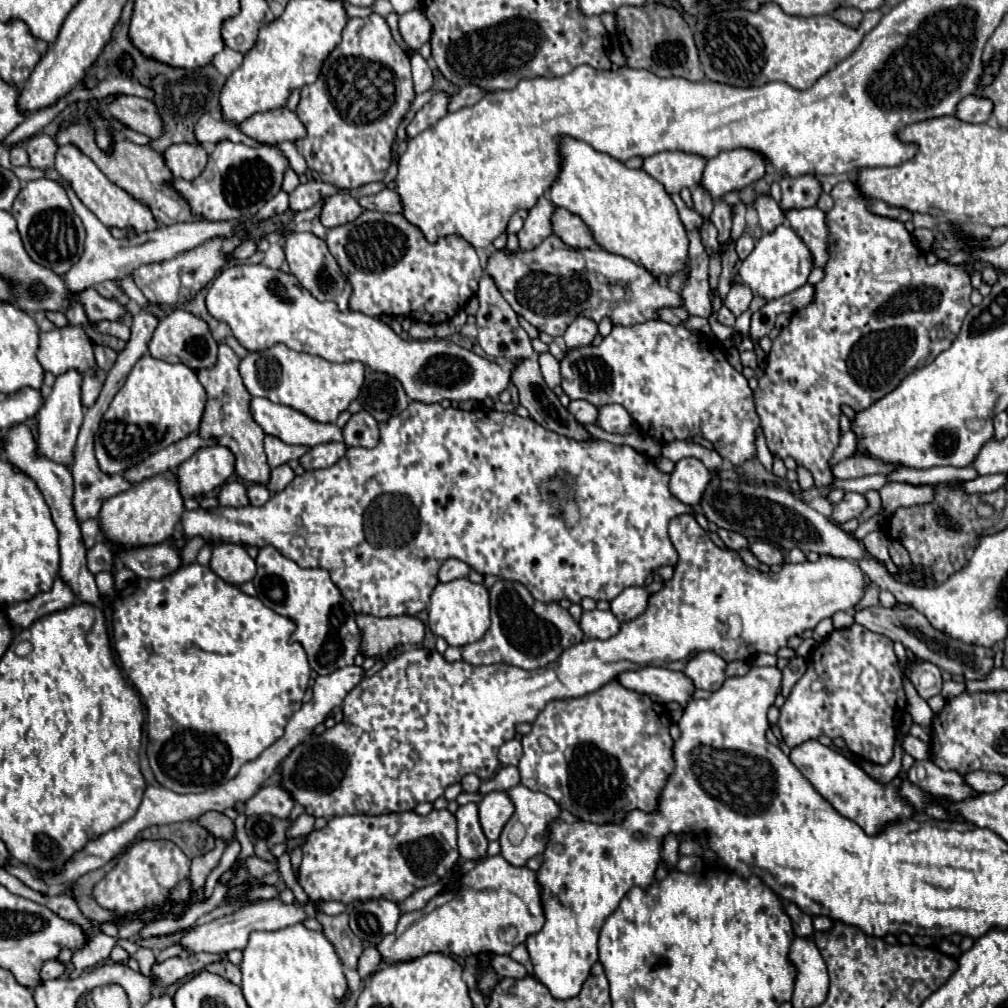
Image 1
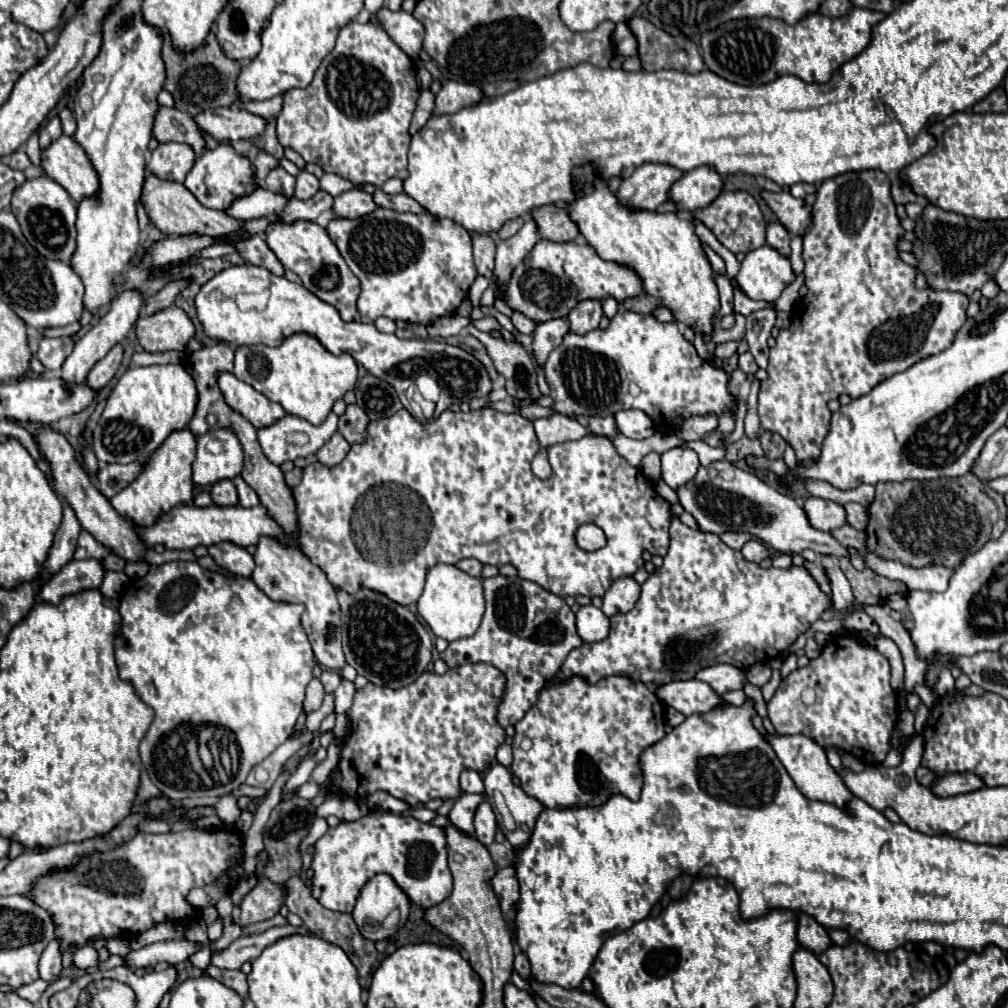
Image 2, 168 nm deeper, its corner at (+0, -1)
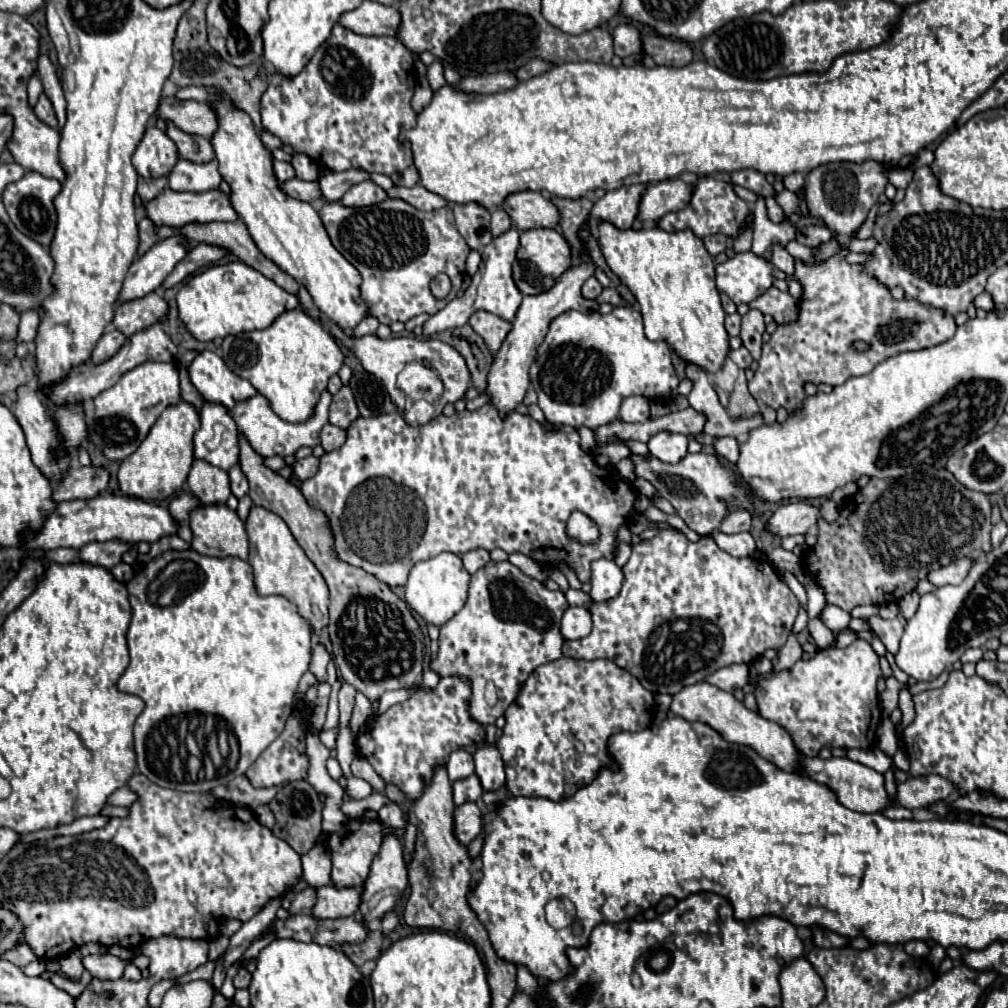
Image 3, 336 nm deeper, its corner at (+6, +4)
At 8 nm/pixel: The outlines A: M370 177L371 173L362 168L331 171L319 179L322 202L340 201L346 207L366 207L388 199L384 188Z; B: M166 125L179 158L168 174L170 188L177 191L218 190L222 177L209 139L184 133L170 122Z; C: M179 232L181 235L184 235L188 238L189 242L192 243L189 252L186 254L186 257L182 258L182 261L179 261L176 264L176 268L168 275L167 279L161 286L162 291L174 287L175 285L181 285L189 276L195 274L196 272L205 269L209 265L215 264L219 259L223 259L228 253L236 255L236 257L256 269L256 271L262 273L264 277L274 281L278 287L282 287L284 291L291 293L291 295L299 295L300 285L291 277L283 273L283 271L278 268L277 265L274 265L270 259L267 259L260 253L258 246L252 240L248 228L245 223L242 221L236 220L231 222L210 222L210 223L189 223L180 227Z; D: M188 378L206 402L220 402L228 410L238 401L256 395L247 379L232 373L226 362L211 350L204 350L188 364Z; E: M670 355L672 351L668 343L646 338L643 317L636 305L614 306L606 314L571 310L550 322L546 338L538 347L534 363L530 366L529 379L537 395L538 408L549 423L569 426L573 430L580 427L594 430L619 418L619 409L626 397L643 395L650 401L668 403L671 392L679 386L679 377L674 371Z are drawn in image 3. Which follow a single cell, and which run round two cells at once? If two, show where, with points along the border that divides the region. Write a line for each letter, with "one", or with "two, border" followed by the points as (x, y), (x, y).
A: two, border (369, 180), (361, 180), (354, 184), (340, 200)
B: two, border (215, 158), (199, 163), (185, 158), (179, 159)
C: two, border (192, 244), (198, 242), (218, 244), (229, 252)
D: one
E: one

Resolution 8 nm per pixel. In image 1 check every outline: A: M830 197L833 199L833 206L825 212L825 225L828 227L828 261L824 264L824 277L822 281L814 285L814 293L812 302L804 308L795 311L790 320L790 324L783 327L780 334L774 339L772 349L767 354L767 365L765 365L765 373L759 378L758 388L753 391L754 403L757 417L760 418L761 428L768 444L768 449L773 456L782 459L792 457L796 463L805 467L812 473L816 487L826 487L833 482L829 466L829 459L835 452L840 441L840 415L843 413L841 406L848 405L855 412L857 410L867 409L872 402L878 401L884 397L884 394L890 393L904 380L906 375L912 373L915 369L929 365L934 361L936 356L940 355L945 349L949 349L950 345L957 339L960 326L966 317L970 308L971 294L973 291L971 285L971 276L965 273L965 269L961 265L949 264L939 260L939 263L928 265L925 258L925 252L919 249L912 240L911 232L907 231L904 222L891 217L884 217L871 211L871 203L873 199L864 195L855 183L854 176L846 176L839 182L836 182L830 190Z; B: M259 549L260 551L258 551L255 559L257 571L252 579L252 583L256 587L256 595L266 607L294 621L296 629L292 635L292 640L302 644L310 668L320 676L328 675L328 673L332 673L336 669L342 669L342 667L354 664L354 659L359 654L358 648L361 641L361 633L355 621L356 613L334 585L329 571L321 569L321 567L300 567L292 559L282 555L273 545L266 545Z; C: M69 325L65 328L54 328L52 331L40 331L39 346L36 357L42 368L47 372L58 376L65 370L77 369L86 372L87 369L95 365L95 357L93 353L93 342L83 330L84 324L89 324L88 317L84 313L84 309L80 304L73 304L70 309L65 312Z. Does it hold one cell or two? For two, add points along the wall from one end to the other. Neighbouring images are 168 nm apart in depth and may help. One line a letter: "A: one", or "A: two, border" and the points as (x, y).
A: one
B: one
C: one

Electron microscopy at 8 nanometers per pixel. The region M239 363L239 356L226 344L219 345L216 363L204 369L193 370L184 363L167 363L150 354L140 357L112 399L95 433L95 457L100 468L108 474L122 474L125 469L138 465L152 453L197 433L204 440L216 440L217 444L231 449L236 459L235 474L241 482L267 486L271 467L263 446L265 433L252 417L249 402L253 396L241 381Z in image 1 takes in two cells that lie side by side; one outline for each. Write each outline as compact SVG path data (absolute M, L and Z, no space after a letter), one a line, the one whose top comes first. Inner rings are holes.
M220 344L216 363L212 367L195 370L207 395L204 414L197 434L204 440L216 440L217 444L231 449L236 459L235 474L241 482L267 486L270 482L271 467L267 463L263 446L265 433L252 417L249 402L253 396L241 381L239 363L240 358L234 353L234 350L229 345Z
M144 354L112 399L95 433L95 457L108 474L122 474L160 449L199 430L207 395L195 370Z

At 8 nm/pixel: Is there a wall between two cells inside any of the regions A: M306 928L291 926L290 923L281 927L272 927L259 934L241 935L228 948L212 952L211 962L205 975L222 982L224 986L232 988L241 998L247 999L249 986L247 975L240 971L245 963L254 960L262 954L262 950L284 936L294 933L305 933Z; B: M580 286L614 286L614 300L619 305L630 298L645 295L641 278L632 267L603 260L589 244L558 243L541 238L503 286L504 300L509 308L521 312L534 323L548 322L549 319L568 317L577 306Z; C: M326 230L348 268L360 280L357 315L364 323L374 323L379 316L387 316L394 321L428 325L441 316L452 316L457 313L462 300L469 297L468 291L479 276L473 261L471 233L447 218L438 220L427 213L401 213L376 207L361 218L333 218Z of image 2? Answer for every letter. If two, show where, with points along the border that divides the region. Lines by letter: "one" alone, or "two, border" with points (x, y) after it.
A: two, border (210, 965), (220, 968), (239, 969)
B: one
C: one

